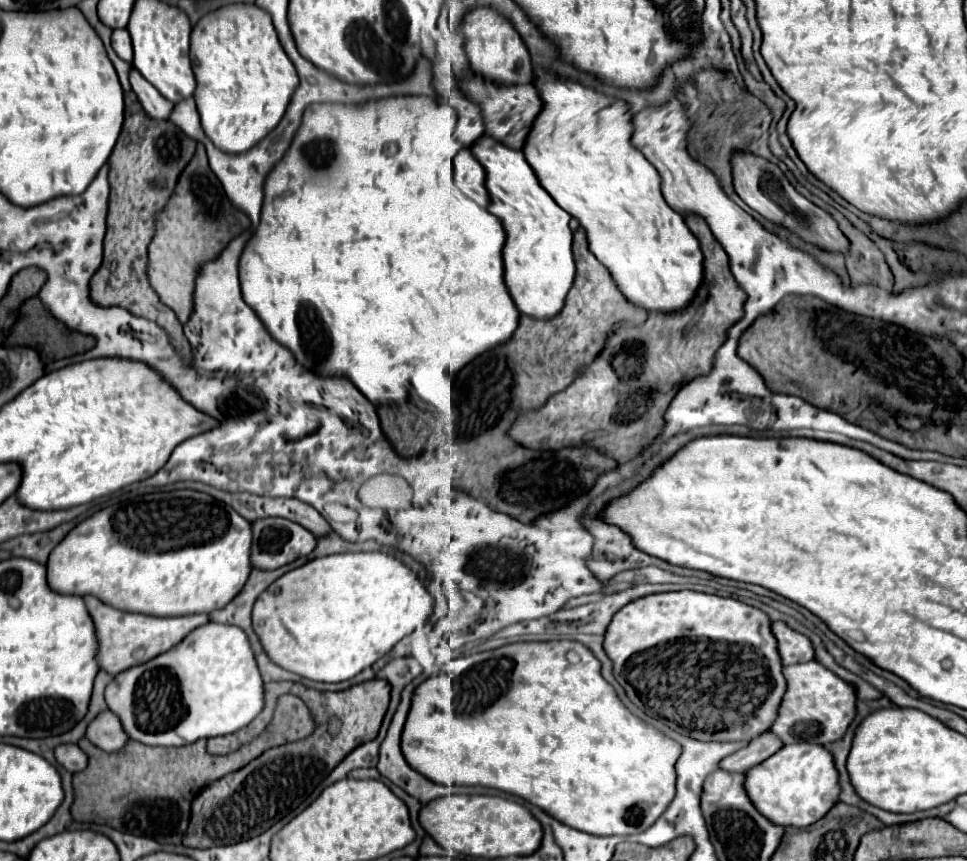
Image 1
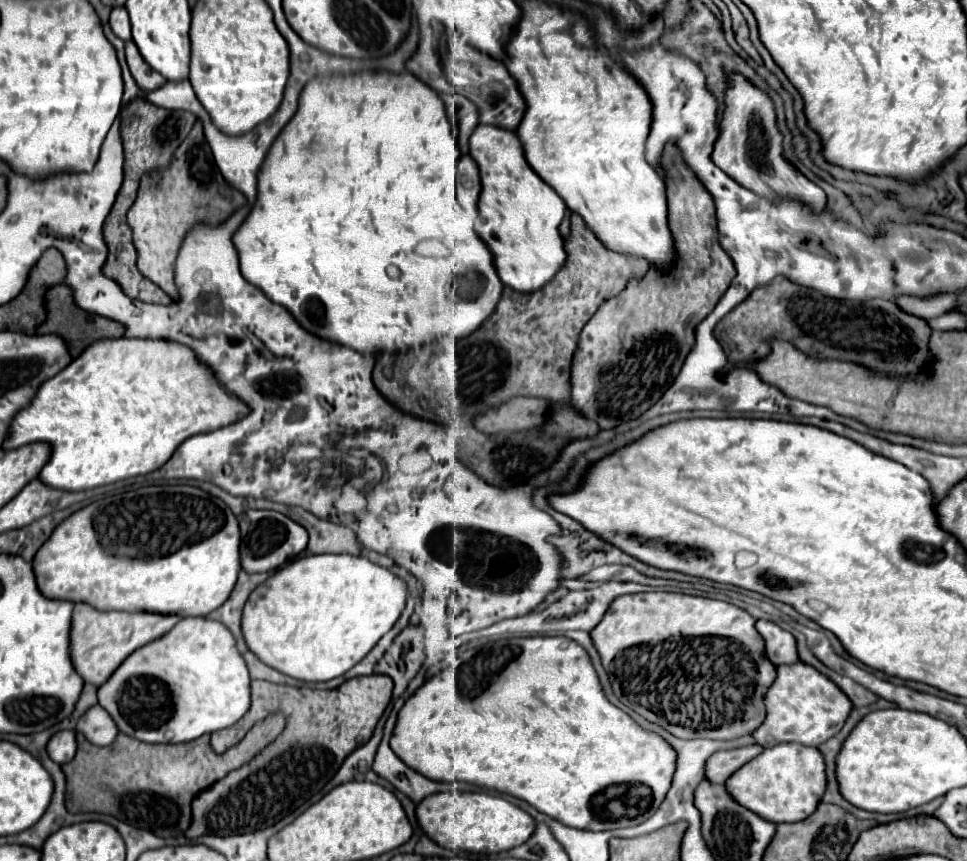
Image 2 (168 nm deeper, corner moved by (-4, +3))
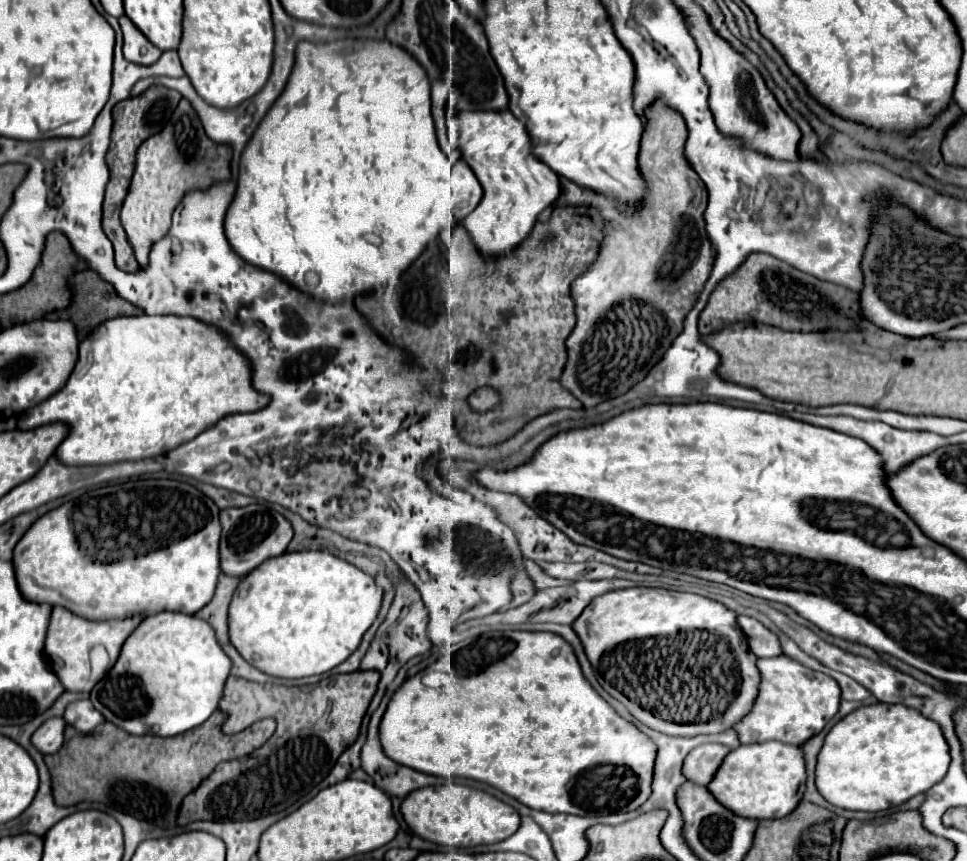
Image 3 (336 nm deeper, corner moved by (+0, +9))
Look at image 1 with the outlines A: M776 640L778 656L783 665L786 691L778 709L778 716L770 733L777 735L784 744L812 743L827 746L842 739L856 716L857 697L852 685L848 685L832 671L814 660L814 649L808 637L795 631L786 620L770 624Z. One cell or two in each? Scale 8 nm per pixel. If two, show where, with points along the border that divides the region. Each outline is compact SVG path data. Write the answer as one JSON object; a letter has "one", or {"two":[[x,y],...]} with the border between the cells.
{"A":{"two":[[813,660],[798,663],[783,666]]}}

